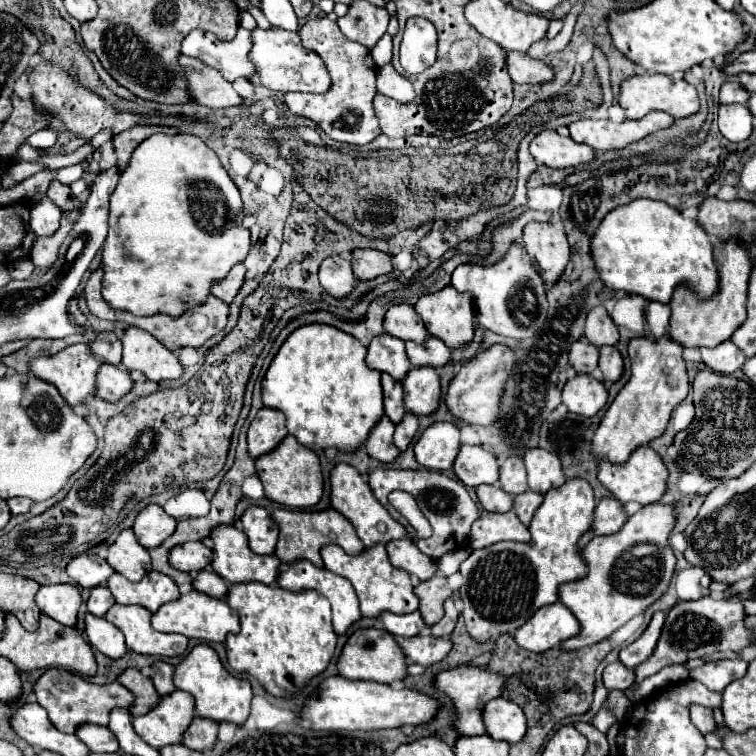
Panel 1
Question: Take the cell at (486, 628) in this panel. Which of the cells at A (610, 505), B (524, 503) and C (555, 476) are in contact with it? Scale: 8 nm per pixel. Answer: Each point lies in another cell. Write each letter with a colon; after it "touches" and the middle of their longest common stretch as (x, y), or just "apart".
A: touches (587, 530)
B: touches (536, 509)
C: touches (555, 486)

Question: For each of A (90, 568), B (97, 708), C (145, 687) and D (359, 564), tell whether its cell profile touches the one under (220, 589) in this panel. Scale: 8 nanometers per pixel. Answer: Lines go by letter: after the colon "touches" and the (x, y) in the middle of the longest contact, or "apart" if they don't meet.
A: apart
B: apart
C: apart
D: apart

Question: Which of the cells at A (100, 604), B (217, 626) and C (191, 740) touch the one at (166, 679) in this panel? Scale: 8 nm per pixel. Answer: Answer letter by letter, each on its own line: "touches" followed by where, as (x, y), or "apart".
A: apart
B: apart
C: apart

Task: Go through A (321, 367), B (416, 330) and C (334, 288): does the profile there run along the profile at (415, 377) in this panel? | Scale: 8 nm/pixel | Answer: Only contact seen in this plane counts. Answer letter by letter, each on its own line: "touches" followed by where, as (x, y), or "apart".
A: apart
B: apart
C: apart

